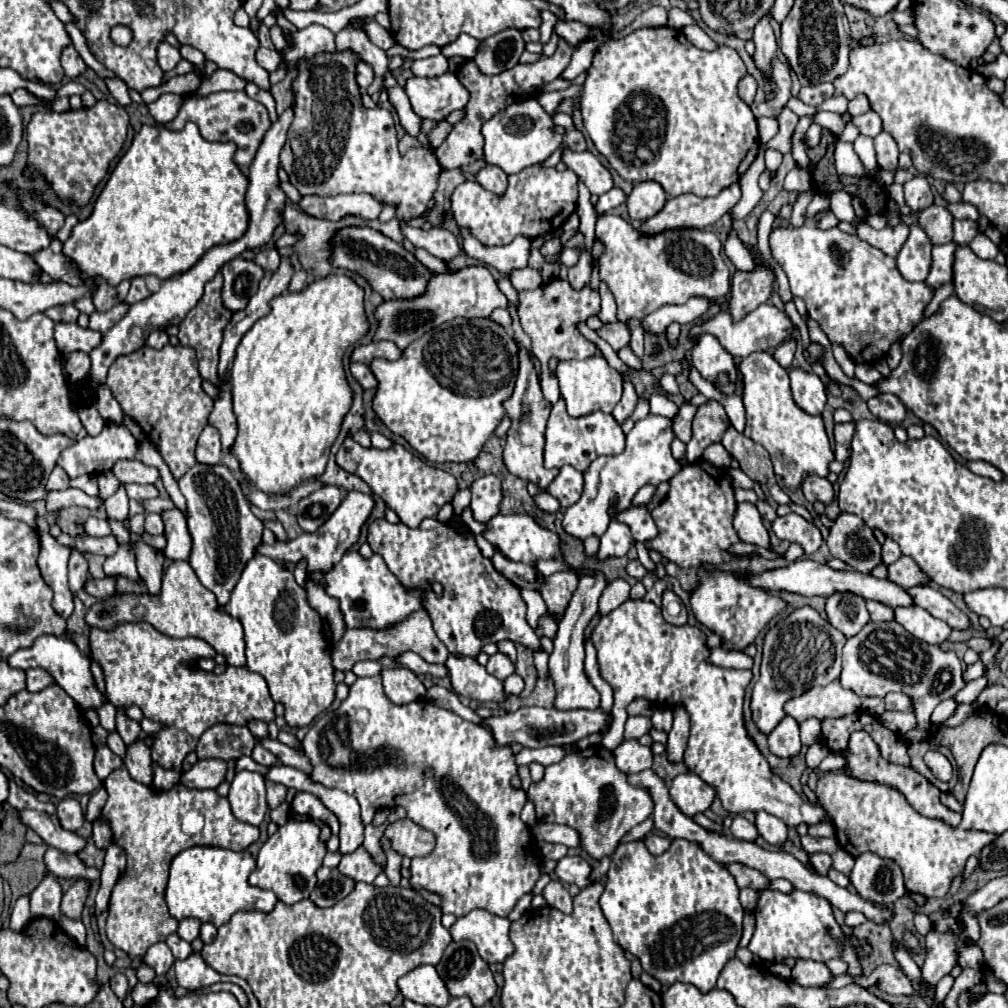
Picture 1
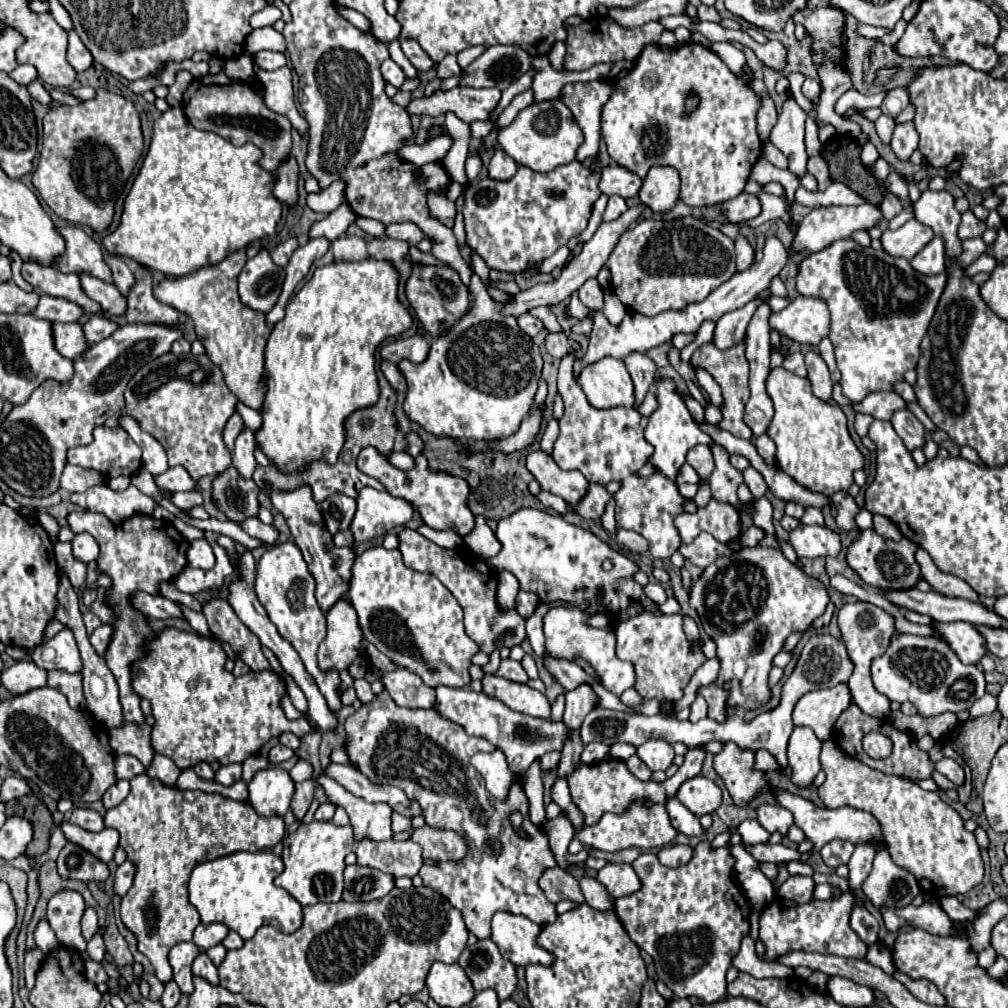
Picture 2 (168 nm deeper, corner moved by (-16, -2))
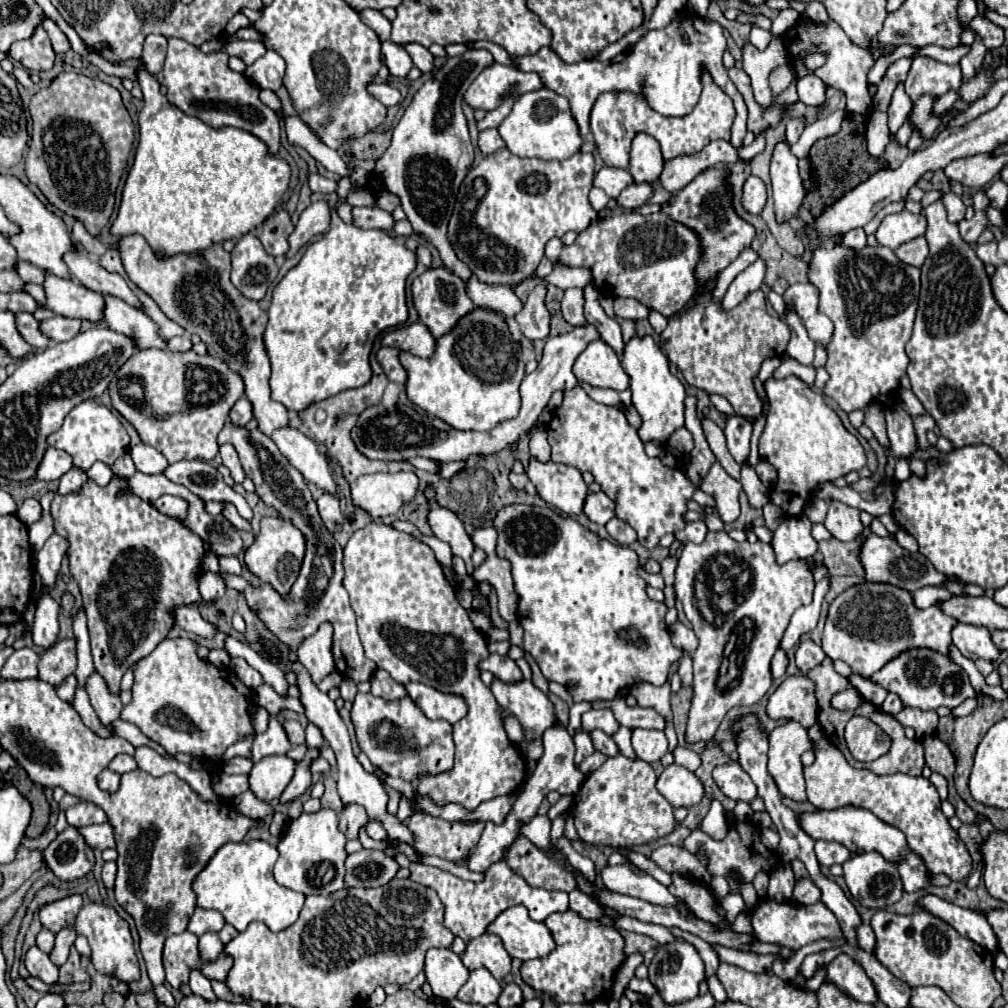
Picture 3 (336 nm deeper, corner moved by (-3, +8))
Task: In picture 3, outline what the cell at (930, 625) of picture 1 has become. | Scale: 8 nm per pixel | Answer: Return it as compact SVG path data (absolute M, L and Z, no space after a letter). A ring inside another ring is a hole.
M957 624L953 628L953 644L961 650L963 656L971 660L997 660L1001 650L993 644L991 632L987 628L975 628L971 624Z

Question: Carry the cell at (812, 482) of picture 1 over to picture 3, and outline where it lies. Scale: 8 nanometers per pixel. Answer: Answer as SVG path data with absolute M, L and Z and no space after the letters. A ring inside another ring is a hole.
M837 500L829 502L829 512L823 524L837 540L843 540L843 542L855 540L857 536L861 536L865 528L859 520L859 510Z

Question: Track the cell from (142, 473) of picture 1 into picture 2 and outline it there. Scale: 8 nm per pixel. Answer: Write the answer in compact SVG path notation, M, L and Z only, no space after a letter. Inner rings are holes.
M174 466L174 468L168 468L164 474L158 474L154 476L154 482L168 490L168 492L178 492L178 490L194 490L196 482L190 478L190 474L182 468L182 466Z

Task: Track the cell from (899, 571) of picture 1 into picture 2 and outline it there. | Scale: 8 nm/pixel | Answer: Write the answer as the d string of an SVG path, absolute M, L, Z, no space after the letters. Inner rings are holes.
M918 548L916 552L916 562L920 566L922 578L940 594L949 597L965 598L972 602L979 602L979 595L969 586L968 583L960 578L954 578L952 574L944 574L936 568L932 558L928 556L926 550Z

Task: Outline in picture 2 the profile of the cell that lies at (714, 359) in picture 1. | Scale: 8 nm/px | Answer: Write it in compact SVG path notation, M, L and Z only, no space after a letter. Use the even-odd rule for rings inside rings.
M752 300L746 306L742 306L740 310L732 310L728 314L724 314L724 318L720 318L716 322L712 344L720 346L720 350L728 350L728 346L736 346L736 342L742 342L746 326L760 302L762 300Z

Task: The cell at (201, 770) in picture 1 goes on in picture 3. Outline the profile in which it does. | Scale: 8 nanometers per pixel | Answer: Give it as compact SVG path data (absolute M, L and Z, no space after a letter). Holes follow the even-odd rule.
M167 638L149 656L139 660L137 670L135 670L133 700L123 708L121 720L127 720L127 722L139 726L145 736L149 736L153 742L161 744L167 752L183 752L193 758L201 758L205 762L219 766L225 750L241 736L247 736L249 732L253 732L251 718L247 714L251 690L243 682L239 682L237 676L233 682L217 666L213 666L205 660L199 660L195 654L195 648L197 648L197 644L193 640Z

